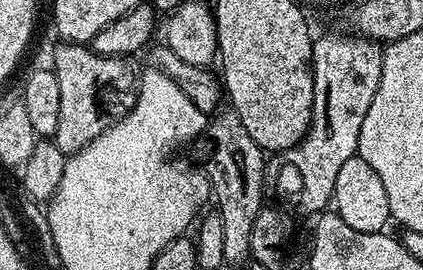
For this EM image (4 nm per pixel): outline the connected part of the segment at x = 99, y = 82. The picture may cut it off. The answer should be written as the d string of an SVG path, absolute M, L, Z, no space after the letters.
M60 43L57 46L50 67L56 72L62 96L60 96L58 131L54 140L58 151L71 155L86 147L94 139L98 139L98 135L102 135L102 131L108 128L110 117L100 110L100 105L107 103L115 85L120 85L127 79L129 62L122 57L98 55L84 43Z

